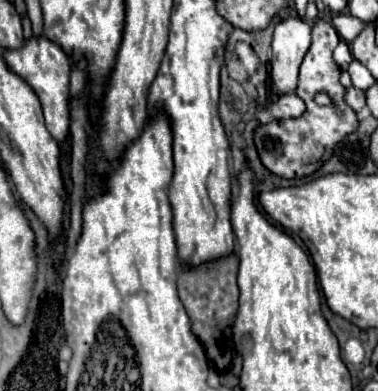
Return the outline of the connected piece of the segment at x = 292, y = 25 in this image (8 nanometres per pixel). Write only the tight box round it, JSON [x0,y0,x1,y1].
[272,16,310,94]

